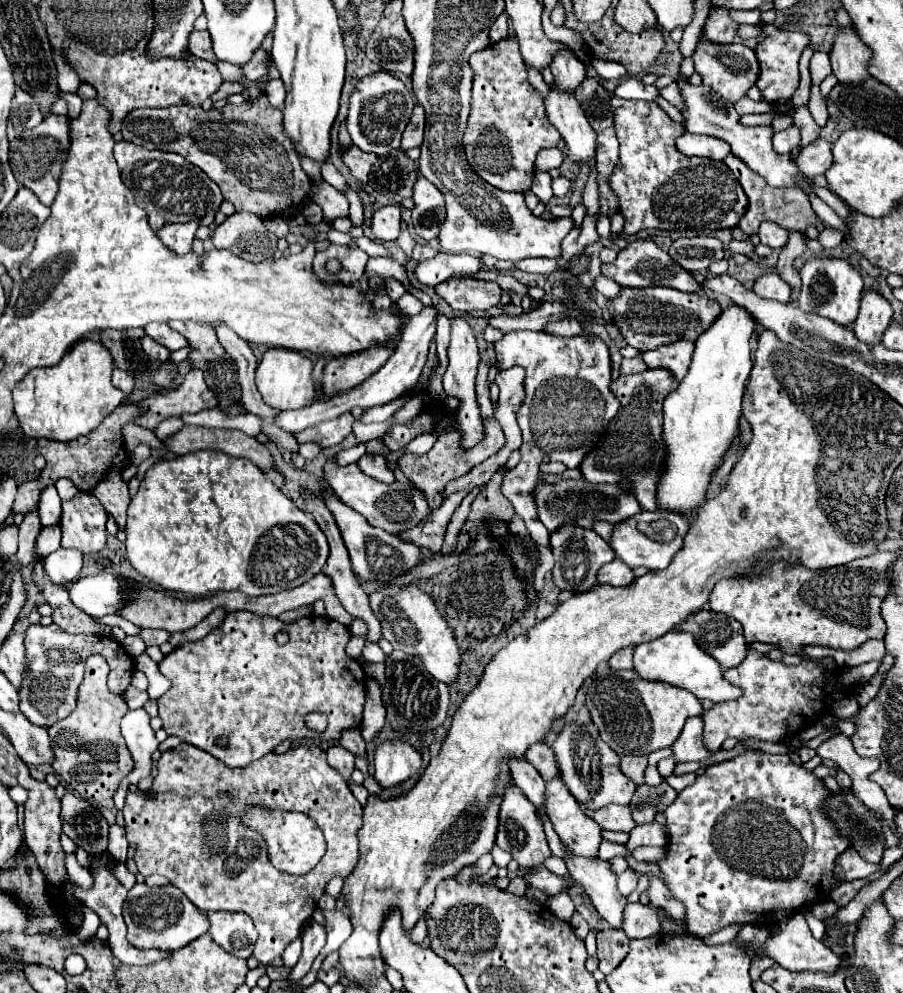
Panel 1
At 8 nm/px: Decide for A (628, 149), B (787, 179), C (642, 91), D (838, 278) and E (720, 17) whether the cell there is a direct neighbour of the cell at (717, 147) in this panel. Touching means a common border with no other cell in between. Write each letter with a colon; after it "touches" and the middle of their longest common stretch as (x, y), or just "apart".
A: touches (692, 156)
B: touches (712, 136)
C: apart
D: apart
E: apart

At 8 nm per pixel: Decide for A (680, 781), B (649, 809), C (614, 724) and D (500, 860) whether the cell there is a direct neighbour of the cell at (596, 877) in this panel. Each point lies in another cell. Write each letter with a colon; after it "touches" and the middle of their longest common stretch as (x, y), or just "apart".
A: apart
B: apart
C: apart
D: apart

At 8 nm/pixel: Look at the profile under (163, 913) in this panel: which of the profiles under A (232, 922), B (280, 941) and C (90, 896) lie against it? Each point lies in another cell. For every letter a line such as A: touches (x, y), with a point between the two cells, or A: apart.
A: touches (208, 922)
B: touches (188, 898)
C: touches (125, 931)

